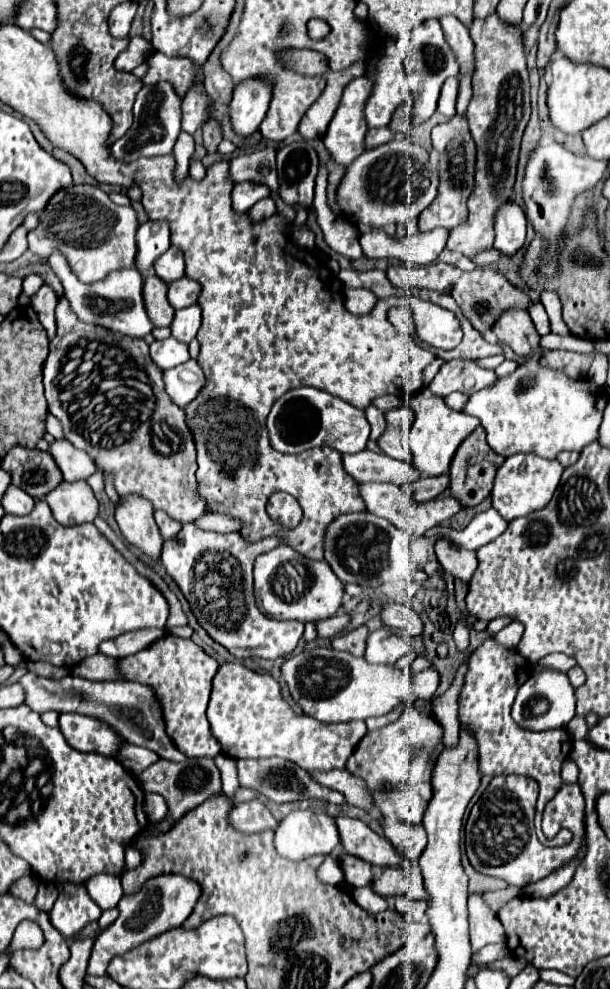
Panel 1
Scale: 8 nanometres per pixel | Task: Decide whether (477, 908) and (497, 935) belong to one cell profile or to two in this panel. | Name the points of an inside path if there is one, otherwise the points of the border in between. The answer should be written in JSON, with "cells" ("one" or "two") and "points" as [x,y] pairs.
{"cells":"one","points":[[488,922]]}

